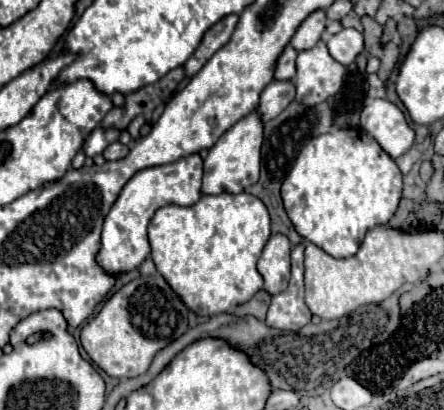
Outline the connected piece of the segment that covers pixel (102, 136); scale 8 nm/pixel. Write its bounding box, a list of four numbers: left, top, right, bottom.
[83,127,119,157]

